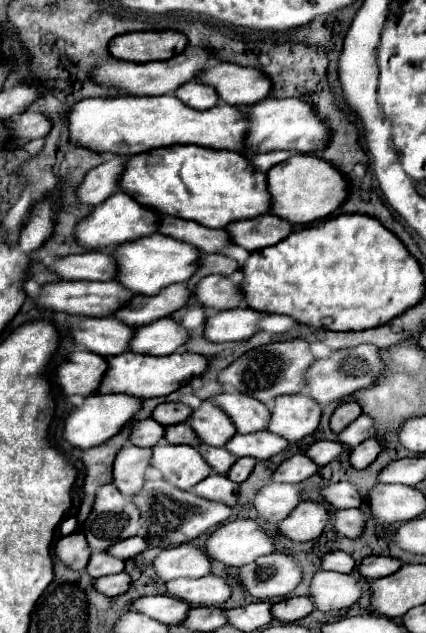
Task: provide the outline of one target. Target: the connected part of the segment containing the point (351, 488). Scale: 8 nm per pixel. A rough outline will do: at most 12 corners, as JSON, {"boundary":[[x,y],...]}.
{"boundary":[[350,482],[322,486],[320,498],[332,508],[362,504]]}

